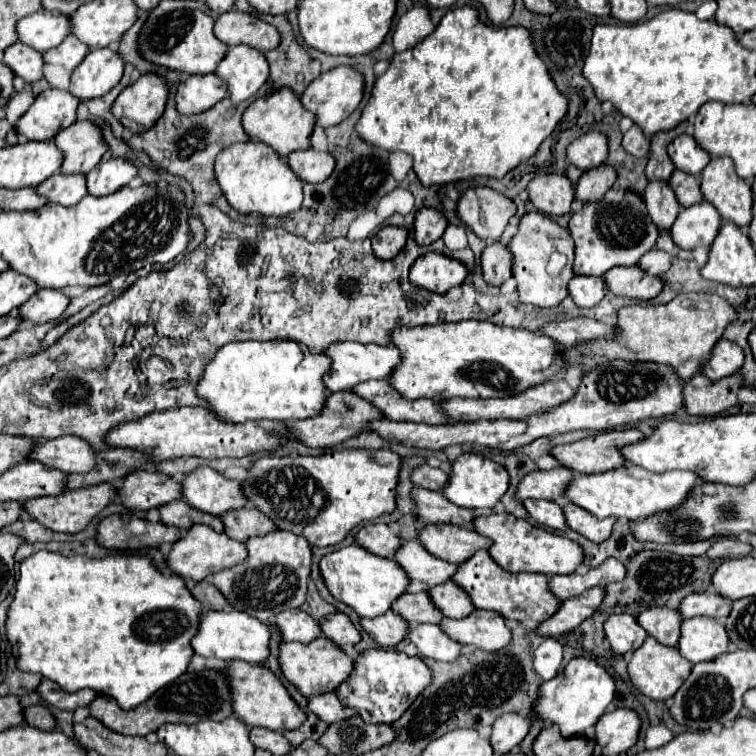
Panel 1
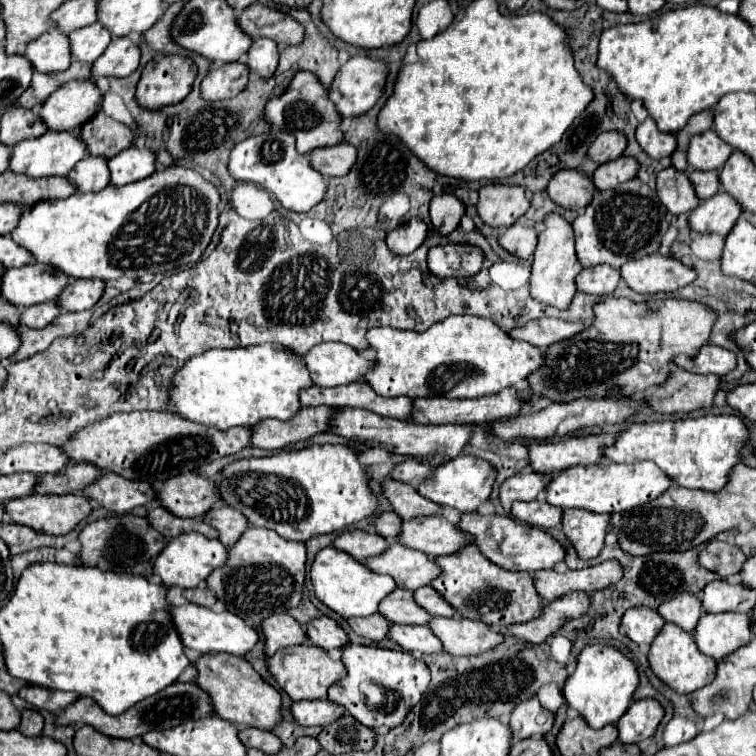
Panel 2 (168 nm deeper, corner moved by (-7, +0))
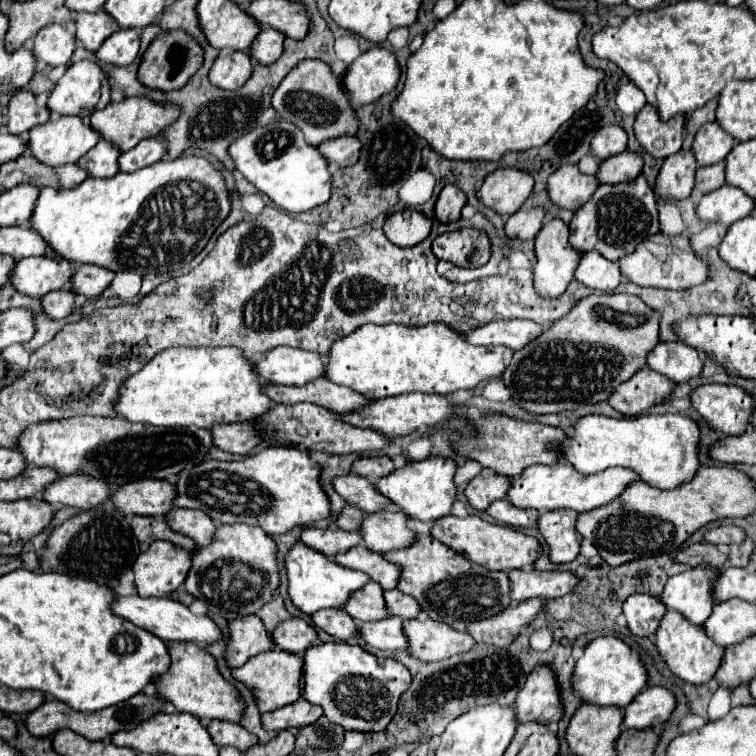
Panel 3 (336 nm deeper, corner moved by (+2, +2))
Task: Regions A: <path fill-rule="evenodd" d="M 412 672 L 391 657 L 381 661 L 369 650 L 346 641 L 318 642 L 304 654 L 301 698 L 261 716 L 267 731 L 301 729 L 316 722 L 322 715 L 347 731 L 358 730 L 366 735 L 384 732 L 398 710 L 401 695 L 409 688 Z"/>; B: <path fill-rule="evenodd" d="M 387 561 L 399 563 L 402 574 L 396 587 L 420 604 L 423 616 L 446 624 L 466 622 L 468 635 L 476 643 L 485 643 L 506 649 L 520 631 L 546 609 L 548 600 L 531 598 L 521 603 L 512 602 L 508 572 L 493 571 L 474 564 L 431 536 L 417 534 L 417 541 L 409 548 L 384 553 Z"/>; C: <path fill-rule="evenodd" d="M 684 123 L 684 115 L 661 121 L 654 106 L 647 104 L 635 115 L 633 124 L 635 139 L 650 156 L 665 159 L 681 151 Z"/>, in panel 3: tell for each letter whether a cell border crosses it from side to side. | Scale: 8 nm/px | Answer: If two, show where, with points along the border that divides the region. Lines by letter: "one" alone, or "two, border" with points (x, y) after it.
A: two, border (301, 697), (304, 697), (311, 703), (315, 703), (324, 714)
B: two, border (512, 602), (495, 615), (483, 619), (475, 619), (468, 623)
C: one

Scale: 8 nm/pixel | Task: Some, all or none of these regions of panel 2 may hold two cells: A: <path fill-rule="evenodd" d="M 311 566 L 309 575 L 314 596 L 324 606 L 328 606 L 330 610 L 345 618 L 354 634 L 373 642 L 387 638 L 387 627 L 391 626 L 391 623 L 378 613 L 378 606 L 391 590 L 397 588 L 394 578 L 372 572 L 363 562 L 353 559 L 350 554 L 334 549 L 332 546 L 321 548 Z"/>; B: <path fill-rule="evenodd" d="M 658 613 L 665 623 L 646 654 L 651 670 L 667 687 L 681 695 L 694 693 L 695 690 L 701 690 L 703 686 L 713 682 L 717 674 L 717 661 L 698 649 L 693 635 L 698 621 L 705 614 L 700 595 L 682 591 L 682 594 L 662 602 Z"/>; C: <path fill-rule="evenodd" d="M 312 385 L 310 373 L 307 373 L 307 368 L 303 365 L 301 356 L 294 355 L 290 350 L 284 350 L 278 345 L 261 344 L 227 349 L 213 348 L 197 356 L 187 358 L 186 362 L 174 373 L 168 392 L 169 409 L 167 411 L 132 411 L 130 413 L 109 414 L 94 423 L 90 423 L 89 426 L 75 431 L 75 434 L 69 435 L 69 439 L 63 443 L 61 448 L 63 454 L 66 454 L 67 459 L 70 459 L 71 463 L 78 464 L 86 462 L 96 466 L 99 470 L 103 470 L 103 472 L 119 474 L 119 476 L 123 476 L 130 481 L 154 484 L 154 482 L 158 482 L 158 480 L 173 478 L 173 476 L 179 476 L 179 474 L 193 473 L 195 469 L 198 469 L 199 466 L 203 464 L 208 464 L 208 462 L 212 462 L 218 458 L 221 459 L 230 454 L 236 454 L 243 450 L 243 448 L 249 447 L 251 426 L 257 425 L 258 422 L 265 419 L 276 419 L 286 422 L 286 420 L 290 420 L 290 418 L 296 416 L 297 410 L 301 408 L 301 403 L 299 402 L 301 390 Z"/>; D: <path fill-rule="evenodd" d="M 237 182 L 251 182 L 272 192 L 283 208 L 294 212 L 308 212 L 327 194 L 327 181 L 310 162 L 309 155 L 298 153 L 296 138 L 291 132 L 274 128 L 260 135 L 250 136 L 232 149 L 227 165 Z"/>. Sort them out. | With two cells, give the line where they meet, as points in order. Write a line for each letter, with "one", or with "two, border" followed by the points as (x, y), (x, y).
A: two, border (377, 613), (374, 612), (365, 616), (353, 615), (345, 618)
B: two, border (665, 622), (671, 621), (692, 633)
C: two, border (168, 410), (187, 420), (217, 429), (223, 430), (240, 425), (250, 427)
D: one

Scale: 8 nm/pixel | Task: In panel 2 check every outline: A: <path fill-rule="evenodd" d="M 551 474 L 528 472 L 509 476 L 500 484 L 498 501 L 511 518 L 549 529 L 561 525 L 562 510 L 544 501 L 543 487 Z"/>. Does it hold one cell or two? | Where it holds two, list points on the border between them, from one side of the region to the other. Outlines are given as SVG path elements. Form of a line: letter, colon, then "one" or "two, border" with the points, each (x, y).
A: two, border (541, 496), (539, 495), (530, 500), (515, 500), (510, 505), (508, 513)

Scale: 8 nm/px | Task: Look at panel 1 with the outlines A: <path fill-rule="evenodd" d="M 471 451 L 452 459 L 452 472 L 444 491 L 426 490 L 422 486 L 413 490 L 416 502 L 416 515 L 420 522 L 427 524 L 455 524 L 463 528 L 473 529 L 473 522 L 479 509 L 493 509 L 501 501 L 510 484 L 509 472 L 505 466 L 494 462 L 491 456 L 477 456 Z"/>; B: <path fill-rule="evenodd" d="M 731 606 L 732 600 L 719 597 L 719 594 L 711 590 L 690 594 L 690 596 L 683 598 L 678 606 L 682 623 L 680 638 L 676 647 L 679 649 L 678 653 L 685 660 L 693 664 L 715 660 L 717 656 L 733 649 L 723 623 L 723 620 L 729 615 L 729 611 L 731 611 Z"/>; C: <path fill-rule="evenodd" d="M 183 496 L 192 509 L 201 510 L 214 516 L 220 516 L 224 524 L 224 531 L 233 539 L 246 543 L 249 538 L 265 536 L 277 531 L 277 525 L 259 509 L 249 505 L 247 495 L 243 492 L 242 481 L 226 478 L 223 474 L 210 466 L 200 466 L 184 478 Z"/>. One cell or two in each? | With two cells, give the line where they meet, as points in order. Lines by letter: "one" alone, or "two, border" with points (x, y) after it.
A: two, border (444, 491), (444, 495), (456, 505), (463, 505), (476, 512)
B: two, border (682, 620), (689, 617), (707, 616), (713, 620), (722, 621)
C: two, border (248, 505), (230, 509), (219, 515)

